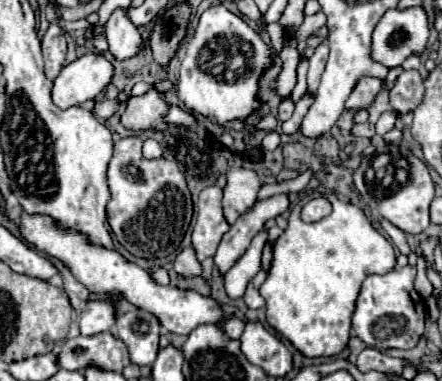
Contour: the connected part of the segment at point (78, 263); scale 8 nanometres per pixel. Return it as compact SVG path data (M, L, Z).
M25 214L21 216L21 234L23 238L39 248L41 252L59 258L65 262L65 266L75 274L79 282L83 282L89 292L113 292L121 294L125 300L135 304L141 310L147 310L157 316L161 326L165 326L169 332L175 334L189 334L201 324L215 324L223 320L223 312L219 304L209 298L201 296L193 290L179 290L173 286L159 286L151 280L149 272L139 268L137 264L129 262L125 256L121 256L115 250L107 250L103 246L95 246L87 240L87 236L77 234L75 230L65 230L59 224L55 224L49 216L41 214Z

